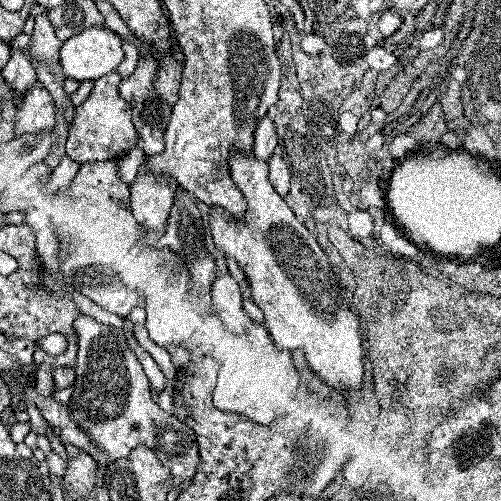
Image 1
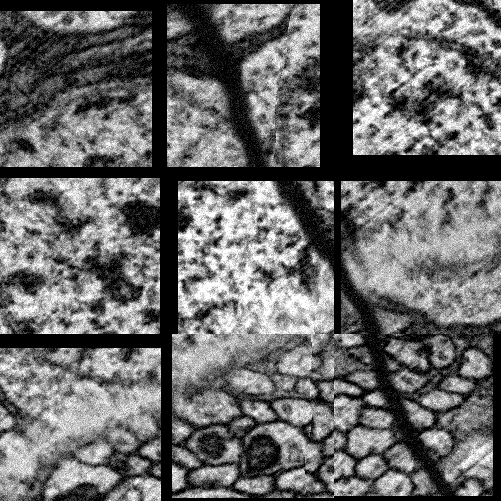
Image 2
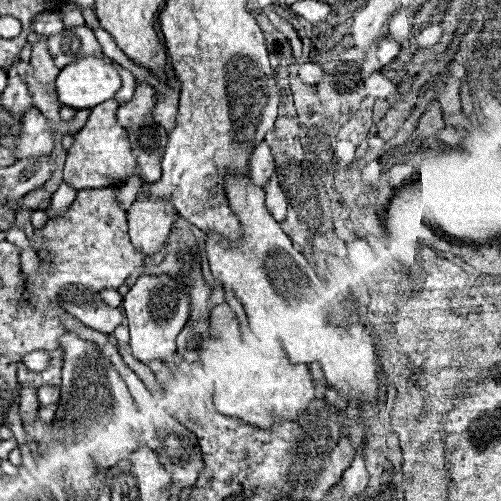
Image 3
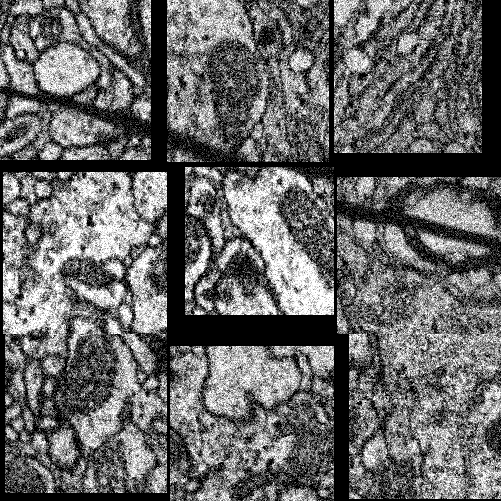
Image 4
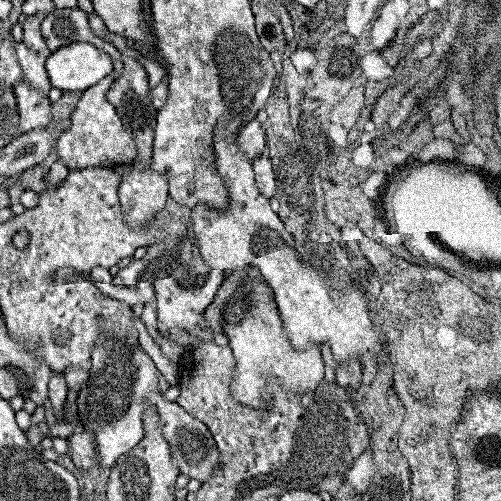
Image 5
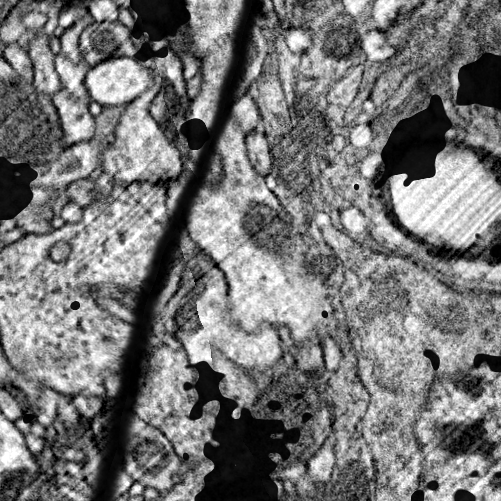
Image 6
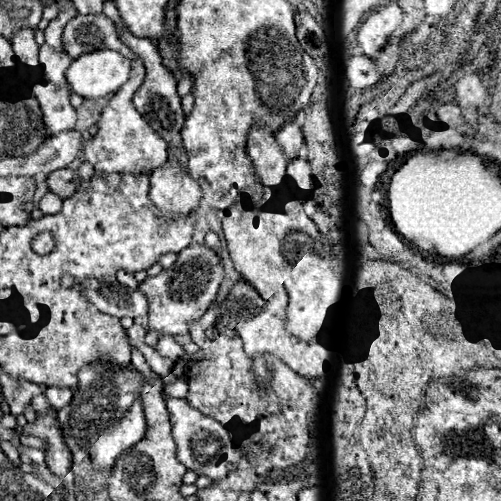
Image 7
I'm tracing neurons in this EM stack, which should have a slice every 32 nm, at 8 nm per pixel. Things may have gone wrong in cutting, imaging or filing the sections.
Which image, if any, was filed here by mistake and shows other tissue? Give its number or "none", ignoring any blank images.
2

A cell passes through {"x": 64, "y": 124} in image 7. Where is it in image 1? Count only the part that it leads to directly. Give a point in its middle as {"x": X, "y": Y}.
{"x": 34, "y": 117}

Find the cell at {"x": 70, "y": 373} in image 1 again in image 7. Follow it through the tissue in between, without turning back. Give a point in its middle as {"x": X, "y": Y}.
{"x": 57, "y": 398}

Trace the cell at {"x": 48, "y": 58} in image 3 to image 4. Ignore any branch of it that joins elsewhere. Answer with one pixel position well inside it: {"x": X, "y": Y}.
{"x": 21, "y": 42}

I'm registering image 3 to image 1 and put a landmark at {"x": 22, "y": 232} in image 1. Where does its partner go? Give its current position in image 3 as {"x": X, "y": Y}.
{"x": 6, "y": 249}

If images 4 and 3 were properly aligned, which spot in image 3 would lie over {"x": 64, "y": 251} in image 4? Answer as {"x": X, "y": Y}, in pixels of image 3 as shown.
{"x": 61, "y": 277}

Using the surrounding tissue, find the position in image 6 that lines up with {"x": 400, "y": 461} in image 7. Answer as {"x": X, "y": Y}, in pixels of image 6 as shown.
{"x": 401, "y": 455}

